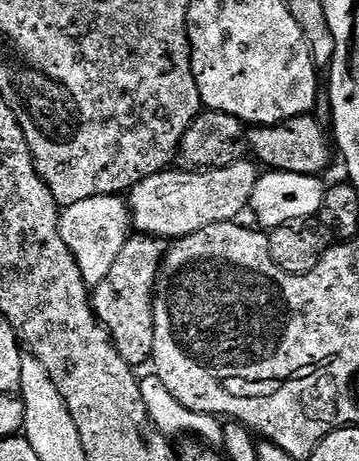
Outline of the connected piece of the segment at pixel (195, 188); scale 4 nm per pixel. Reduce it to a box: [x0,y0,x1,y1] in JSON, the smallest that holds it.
[128,159,259,241]

